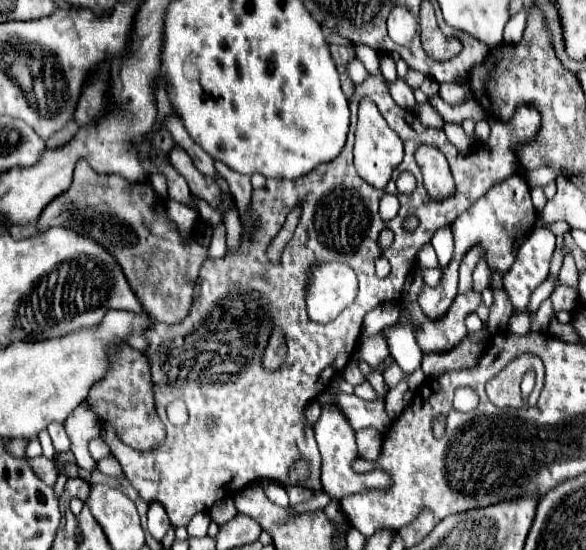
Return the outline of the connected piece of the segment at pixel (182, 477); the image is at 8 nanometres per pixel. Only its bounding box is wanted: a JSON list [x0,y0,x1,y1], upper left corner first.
[101,77,541,527]

